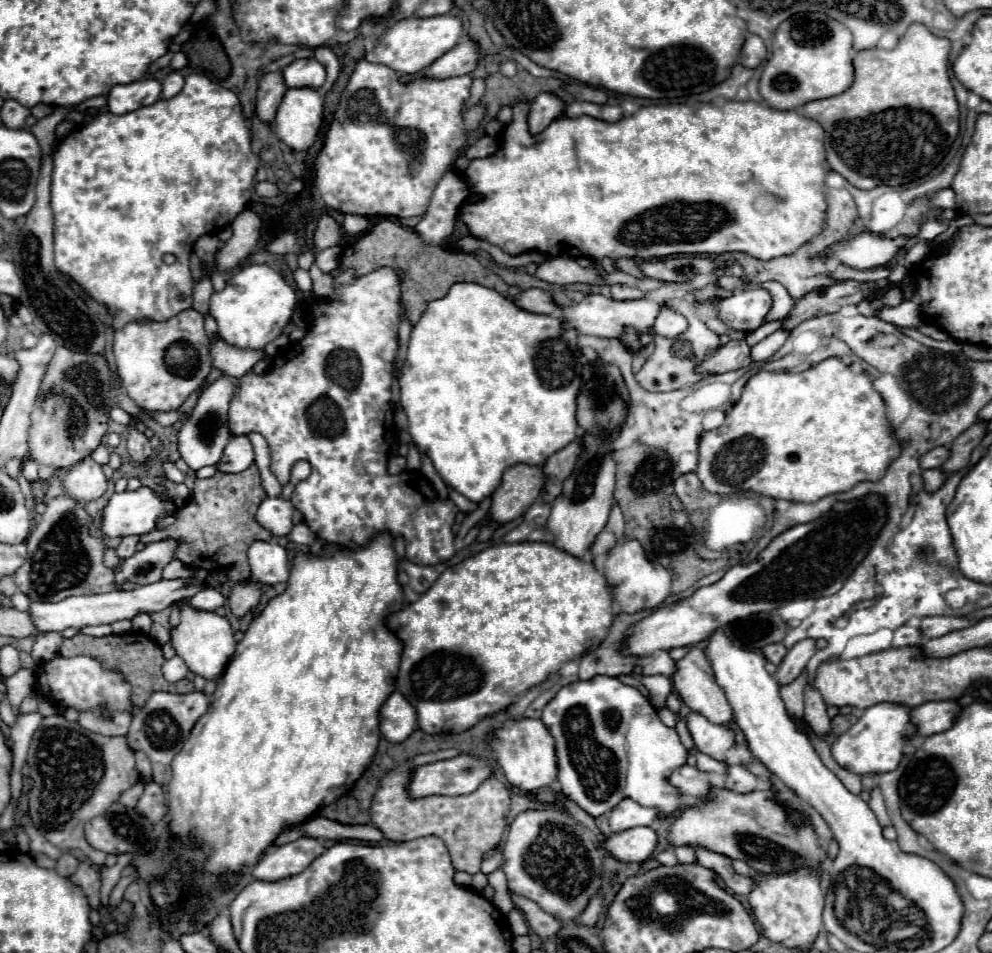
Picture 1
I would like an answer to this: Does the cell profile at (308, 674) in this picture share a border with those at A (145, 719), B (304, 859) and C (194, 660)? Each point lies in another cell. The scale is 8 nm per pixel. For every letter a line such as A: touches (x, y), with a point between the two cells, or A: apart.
A: touches (186, 740)
B: touches (262, 854)
C: touches (228, 662)

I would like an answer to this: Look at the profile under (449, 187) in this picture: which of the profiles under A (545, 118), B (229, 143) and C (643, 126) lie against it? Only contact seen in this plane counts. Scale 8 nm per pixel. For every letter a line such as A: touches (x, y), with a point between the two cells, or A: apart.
A: apart
B: apart
C: touches (466, 182)

